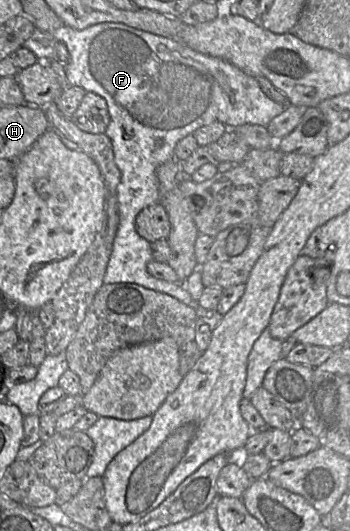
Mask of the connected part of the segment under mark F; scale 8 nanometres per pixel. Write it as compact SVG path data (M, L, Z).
M104 22L78 30L63 26L53 32L38 29L23 43L39 61L56 59L56 42L66 45L70 58L65 64L69 86L82 87L86 92L93 92L103 97L108 105L110 122L105 134L113 145L115 163L120 171L117 186L119 206L119 225L113 241L104 284L135 283L145 288L166 293L180 302L198 307L198 302L179 283L171 283L151 276L147 264L153 260L151 243L141 237L135 229L135 219L145 207L160 203L159 180L156 168L174 157L174 149L179 140L192 134L196 129L219 121L228 129L244 124L267 126L281 114L286 105L270 99L261 89L258 80L242 71L232 63L218 57L209 56L173 39L143 31L124 23Z

